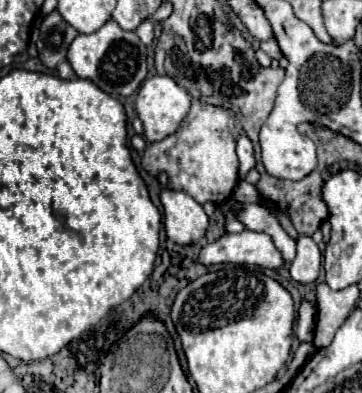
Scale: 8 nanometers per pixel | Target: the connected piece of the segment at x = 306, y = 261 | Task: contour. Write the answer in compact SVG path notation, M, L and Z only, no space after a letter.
M300 235L296 245L298 245L298 253L290 265L290 275L298 283L312 283L312 281L316 281L316 277L320 273L322 253L320 253L318 245L312 241L312 237L308 237L308 235Z

